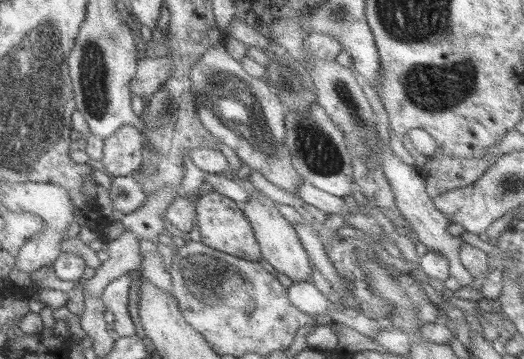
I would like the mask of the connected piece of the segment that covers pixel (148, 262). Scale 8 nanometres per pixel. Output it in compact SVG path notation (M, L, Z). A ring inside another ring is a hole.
M141 239L138 242L141 278L155 285L159 290L171 294L171 279L165 270L163 259L152 242Z

